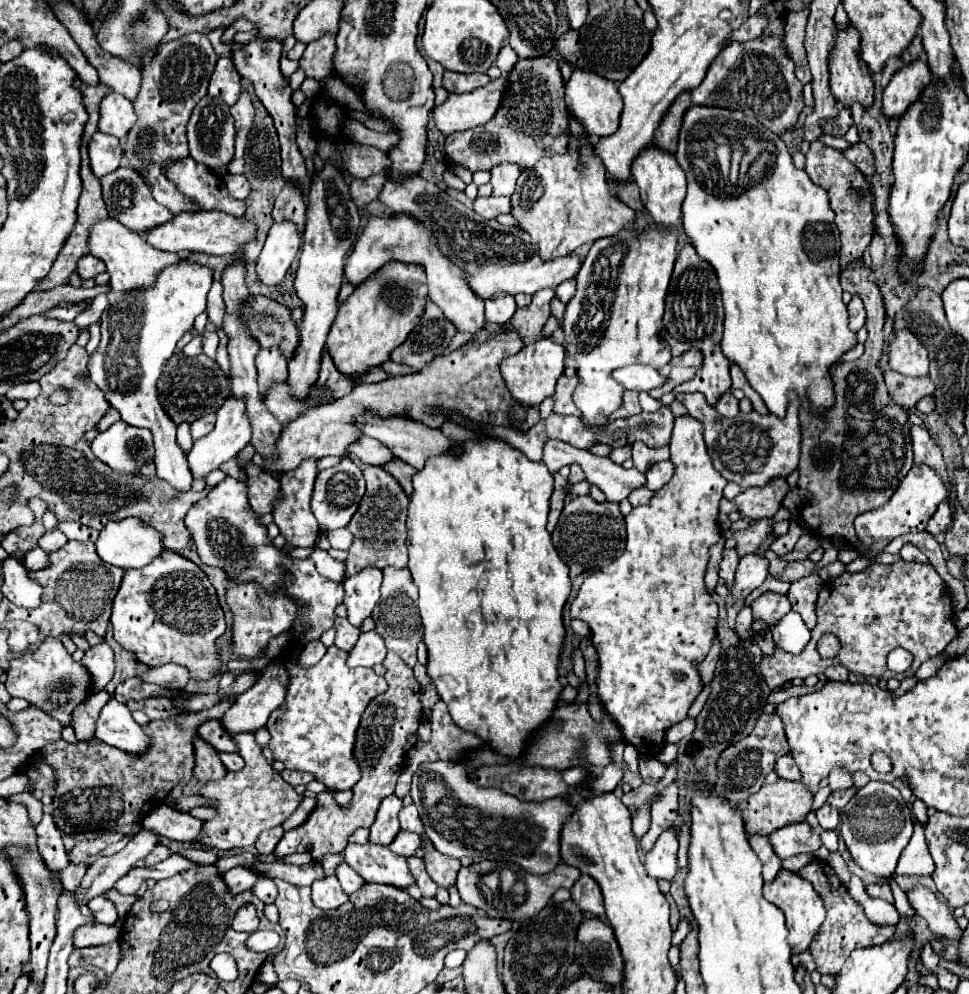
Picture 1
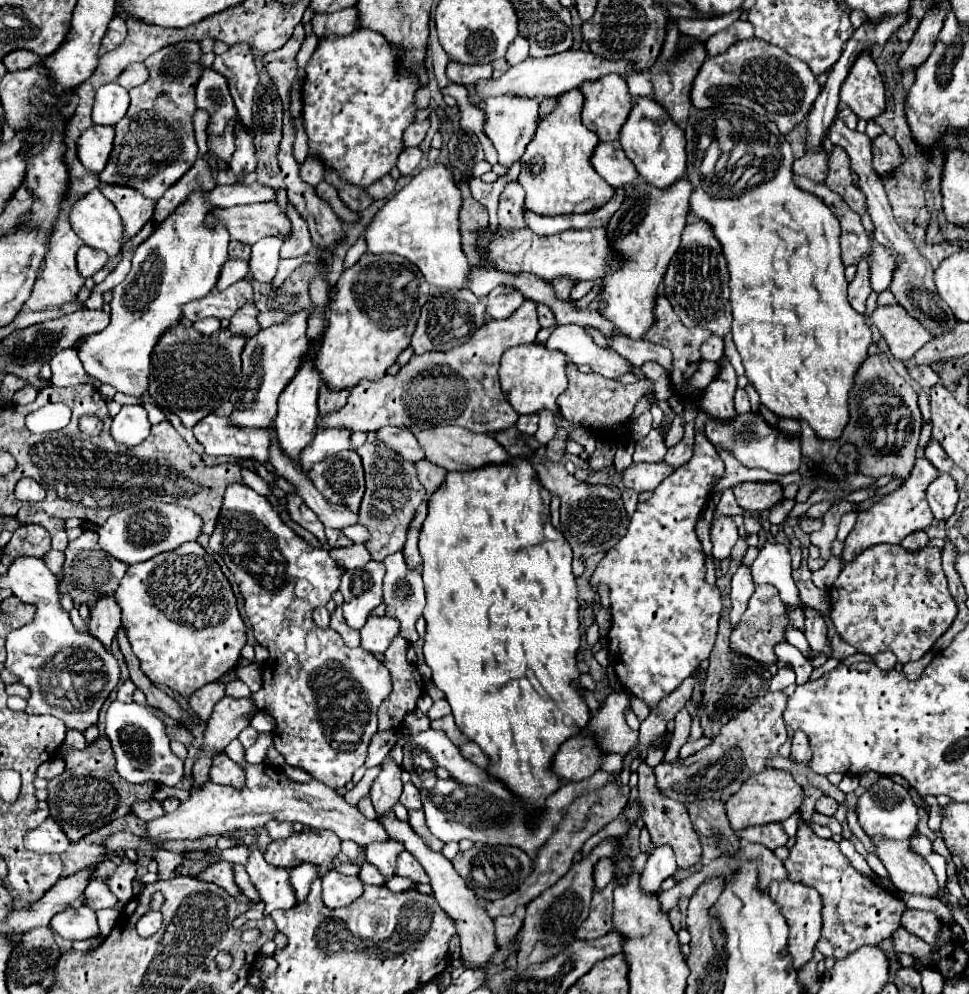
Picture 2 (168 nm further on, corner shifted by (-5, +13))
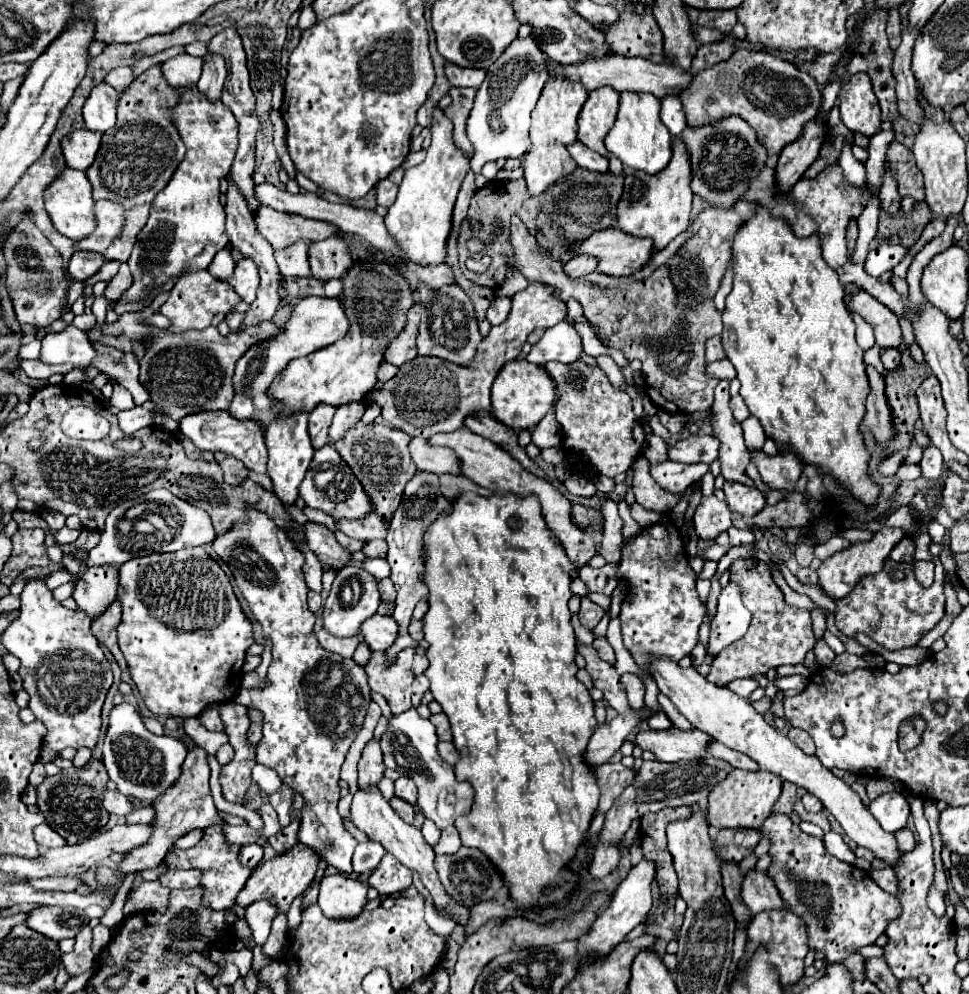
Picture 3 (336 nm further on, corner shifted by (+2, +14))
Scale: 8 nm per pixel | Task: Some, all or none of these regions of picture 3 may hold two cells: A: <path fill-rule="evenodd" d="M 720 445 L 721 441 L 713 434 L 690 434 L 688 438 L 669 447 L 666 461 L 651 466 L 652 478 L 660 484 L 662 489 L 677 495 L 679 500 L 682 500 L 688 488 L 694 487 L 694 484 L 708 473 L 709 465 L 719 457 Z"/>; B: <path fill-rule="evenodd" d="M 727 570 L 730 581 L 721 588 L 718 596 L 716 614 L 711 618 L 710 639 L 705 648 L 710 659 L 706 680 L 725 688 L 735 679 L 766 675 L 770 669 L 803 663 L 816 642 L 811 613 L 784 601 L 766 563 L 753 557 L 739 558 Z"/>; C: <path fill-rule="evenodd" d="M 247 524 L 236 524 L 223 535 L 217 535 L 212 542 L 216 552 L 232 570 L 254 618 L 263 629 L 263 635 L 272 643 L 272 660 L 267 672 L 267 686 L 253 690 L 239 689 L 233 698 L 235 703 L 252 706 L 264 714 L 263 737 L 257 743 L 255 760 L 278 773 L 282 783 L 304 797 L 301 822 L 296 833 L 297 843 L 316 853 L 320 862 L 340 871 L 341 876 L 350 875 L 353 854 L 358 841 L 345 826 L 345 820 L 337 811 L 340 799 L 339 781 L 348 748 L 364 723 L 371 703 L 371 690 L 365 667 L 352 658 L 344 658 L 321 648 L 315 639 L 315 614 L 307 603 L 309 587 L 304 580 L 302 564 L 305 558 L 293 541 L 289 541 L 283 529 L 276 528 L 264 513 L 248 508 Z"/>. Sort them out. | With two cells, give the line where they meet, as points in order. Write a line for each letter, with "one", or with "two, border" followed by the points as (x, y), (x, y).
A: two, border (668, 459), (688, 463), (705, 462), (708, 465)
B: two, border (730, 581), (739, 589), (741, 602), (750, 613), (749, 624), (739, 639), (710, 659)
C: one

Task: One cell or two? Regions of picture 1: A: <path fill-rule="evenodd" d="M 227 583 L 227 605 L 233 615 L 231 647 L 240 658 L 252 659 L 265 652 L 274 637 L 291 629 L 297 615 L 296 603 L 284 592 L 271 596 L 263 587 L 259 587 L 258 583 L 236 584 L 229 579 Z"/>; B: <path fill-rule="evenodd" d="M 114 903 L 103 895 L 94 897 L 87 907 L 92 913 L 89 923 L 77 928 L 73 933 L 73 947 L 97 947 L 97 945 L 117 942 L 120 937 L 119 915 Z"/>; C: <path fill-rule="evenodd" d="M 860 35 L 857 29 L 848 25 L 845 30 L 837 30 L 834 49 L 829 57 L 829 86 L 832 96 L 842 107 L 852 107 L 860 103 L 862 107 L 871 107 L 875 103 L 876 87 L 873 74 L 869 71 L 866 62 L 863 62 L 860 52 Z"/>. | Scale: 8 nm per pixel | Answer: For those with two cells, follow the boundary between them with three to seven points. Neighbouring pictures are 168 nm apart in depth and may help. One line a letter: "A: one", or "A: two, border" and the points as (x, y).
A: one
B: two, border (91, 920), (104, 924), (118, 925)
C: one

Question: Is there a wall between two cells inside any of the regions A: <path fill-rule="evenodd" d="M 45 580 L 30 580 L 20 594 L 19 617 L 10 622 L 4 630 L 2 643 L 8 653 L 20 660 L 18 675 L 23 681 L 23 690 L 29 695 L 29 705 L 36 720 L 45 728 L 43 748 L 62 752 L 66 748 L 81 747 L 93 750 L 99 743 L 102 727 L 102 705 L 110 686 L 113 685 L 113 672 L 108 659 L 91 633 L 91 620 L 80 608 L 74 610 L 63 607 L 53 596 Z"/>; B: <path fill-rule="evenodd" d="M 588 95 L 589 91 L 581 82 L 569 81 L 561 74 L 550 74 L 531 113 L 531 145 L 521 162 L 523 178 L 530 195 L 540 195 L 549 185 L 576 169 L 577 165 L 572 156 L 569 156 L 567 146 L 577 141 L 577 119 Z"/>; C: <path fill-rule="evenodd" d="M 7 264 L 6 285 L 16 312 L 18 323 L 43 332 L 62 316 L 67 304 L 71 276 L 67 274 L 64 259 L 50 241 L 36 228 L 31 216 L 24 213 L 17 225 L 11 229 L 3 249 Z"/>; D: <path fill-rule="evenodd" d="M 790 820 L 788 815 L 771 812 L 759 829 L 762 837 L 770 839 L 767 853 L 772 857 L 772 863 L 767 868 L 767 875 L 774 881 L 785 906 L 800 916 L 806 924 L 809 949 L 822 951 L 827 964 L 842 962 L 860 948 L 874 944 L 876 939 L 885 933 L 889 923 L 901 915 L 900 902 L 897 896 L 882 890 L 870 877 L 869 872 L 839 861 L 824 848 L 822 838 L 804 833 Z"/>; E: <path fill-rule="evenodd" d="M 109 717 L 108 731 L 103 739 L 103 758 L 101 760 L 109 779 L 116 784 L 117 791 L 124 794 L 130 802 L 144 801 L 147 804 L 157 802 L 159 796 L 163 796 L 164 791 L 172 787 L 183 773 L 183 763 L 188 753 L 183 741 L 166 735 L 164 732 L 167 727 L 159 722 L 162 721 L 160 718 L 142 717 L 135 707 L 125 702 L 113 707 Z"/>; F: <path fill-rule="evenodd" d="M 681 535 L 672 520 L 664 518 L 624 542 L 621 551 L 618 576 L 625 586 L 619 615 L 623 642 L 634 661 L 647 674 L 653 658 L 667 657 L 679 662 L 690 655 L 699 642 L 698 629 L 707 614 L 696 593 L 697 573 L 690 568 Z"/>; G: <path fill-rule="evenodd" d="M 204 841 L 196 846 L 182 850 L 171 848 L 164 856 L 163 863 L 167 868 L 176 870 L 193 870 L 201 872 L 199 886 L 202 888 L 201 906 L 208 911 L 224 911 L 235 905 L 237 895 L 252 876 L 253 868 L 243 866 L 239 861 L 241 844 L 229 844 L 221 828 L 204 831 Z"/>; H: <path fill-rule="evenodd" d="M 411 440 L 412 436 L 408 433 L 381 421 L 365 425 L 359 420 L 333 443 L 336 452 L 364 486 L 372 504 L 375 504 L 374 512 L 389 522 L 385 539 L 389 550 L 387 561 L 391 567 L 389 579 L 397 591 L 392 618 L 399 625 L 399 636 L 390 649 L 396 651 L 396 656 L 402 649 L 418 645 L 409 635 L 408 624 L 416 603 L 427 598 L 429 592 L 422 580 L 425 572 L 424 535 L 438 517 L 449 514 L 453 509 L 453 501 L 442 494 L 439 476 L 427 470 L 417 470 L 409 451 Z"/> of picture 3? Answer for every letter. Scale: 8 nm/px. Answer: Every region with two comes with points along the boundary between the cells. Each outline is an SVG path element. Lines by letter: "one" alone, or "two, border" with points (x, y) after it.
A: one
B: one
C: one
D: one
E: two, border (143, 717), (141, 721), (151, 732), (158, 735), (164, 734)
F: one
G: one
H: two, border (416, 469), (405, 483), (399, 503), (389, 521)

